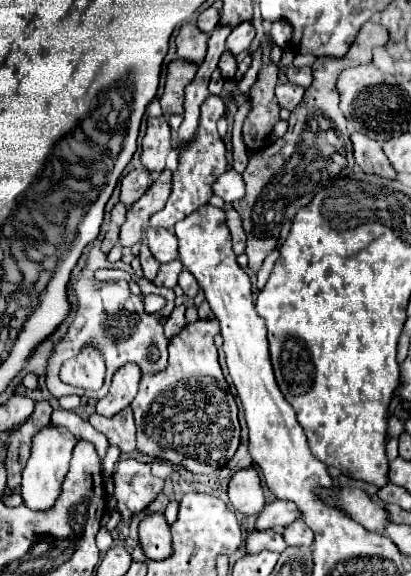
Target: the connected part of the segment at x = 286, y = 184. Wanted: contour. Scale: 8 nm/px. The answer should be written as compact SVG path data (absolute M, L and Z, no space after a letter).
M369 21L369 23L365 23L361 27L361 33L357 35L357 41L351 45L351 49L349 49L349 53L345 53L345 57L319 57L313 63L313 83L305 89L305 97L303 97L301 105L297 105L297 109L291 111L289 131L283 137L279 137L273 145L257 151L255 155L249 157L249 165L247 165L247 169L243 173L245 197L235 201L233 209L241 215L241 221L243 221L243 229L245 229L245 235L247 235L245 253L249 257L249 269L253 273L257 273L261 269L263 259L275 249L281 225L285 221L293 219L293 215L315 197L315 193L321 189L323 181L327 179L327 183L331 183L337 177L349 175L353 171L355 159L353 159L351 131L347 129L347 121L345 121L345 117L343 117L343 113L339 109L339 93L337 93L335 83L337 83L337 77L339 77L339 73L343 69L369 63L373 59L371 57L373 47L383 47L383 45L387 45L387 41L389 41L389 31L383 25Z

